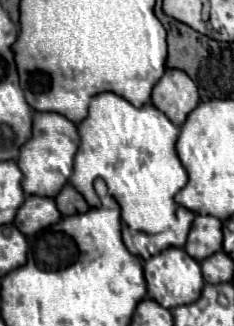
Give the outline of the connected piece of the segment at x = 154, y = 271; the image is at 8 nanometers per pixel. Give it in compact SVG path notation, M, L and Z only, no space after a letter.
M166 248L160 254L146 260L144 262L144 276L148 282L148 298L156 300L164 308L192 304L194 300L198 300L200 290L204 286L200 264L194 258L186 256L186 252L182 248Z

